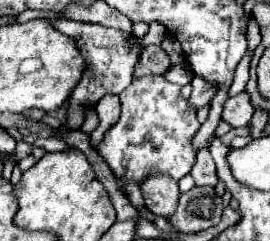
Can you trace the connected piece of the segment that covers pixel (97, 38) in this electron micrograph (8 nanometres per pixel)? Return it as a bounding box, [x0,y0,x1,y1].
[48,19,140,129]

